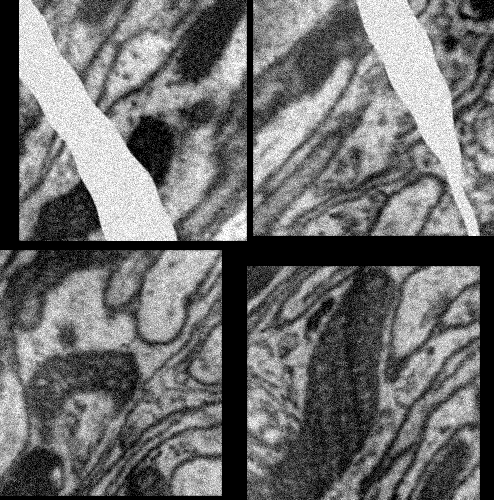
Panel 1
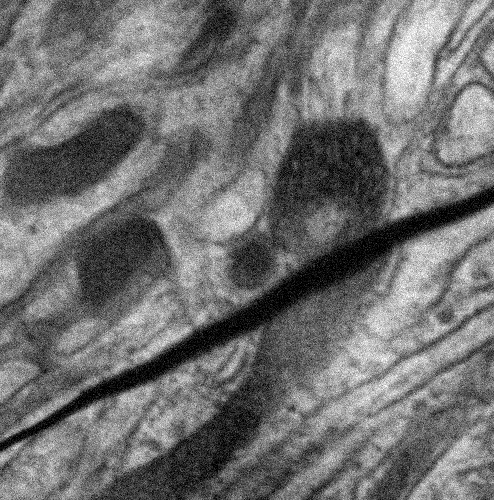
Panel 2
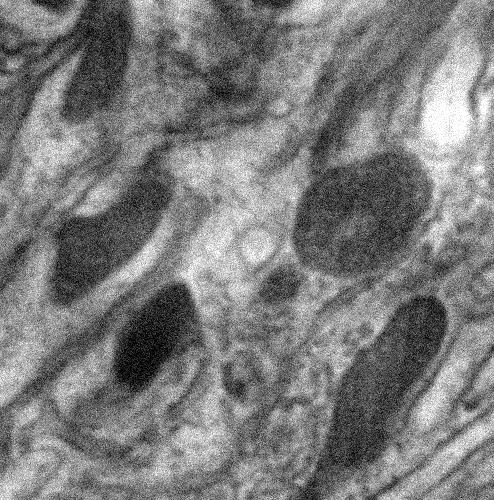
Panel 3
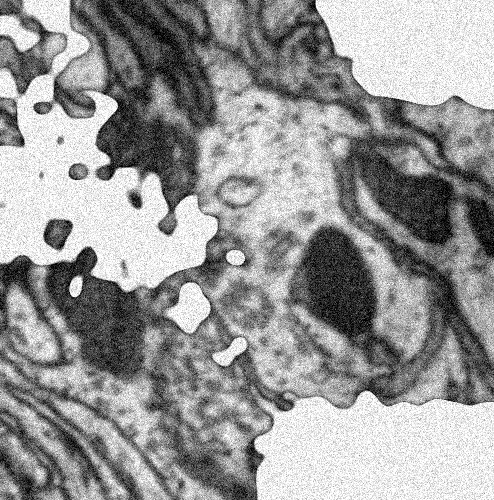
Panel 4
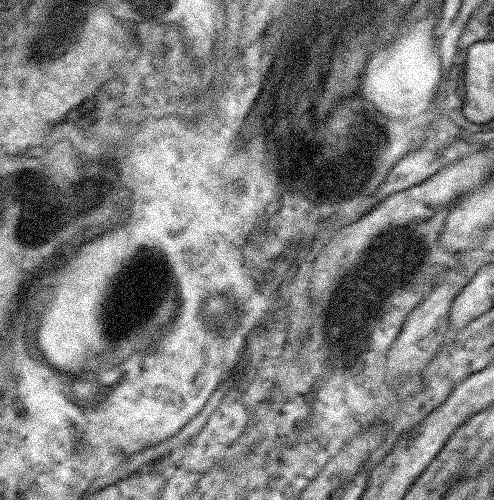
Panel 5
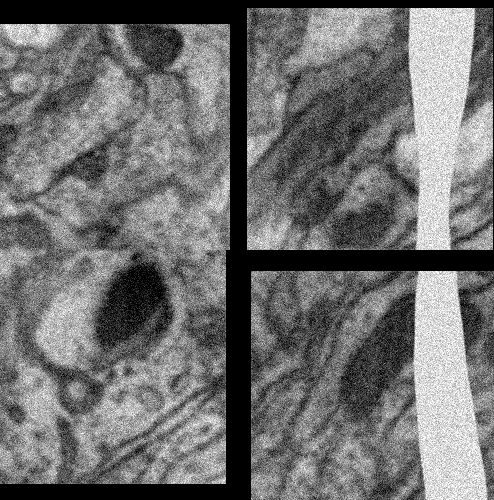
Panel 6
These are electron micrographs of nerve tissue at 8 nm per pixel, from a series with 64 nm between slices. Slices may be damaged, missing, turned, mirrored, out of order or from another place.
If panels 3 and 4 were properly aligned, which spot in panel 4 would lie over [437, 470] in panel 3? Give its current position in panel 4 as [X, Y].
[20, 382]

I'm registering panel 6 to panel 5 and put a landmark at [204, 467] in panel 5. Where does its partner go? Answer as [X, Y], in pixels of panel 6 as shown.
[174, 463]

